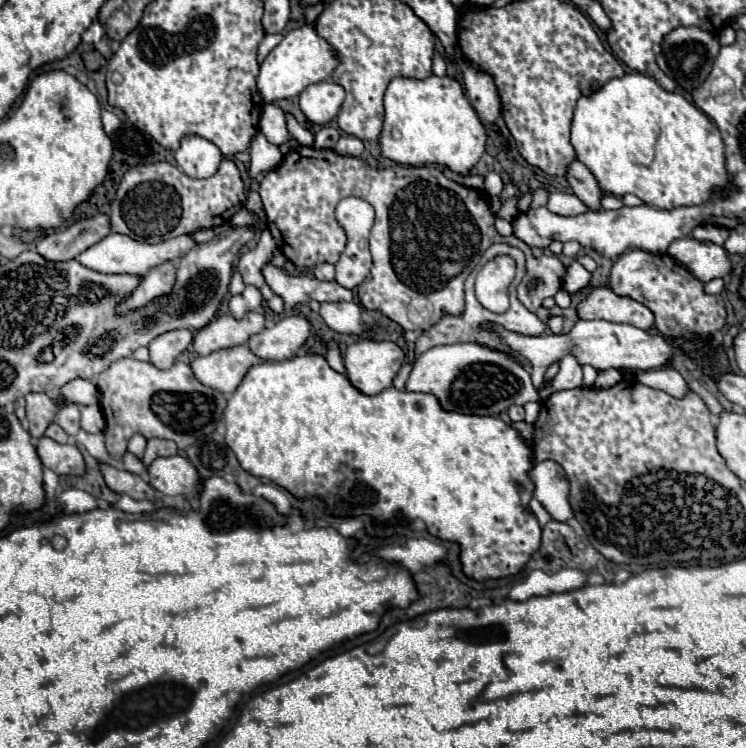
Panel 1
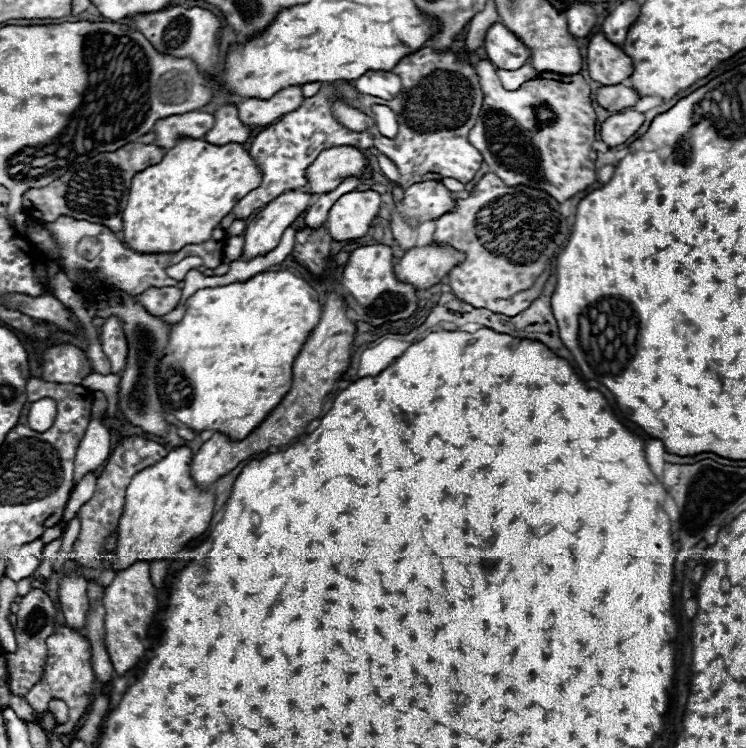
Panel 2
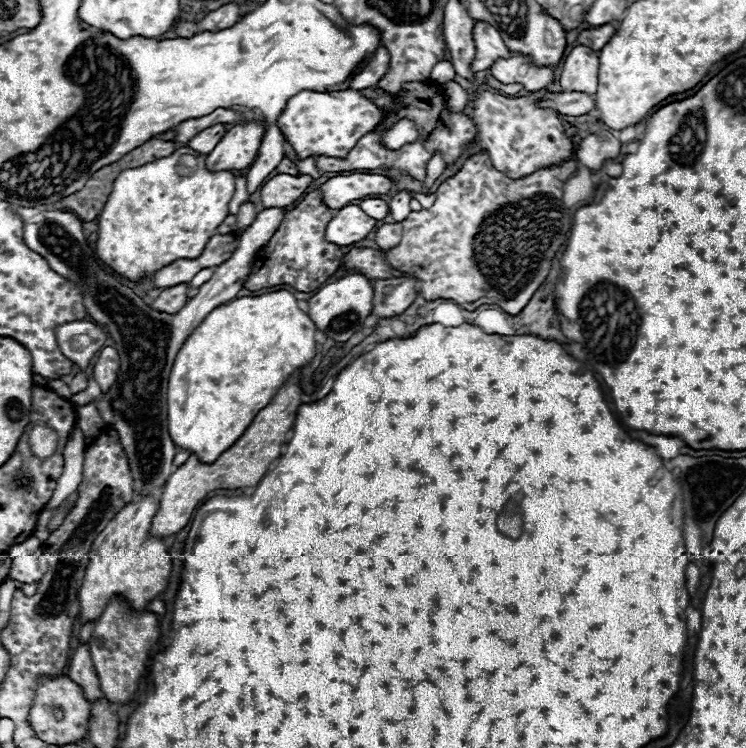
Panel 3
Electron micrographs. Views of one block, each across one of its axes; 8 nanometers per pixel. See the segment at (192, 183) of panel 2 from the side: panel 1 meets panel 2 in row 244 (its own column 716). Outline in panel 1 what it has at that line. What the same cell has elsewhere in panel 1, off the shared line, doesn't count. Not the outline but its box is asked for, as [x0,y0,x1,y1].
[570,72,730,210]

